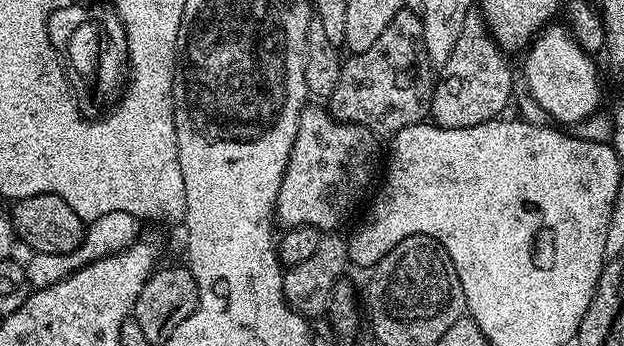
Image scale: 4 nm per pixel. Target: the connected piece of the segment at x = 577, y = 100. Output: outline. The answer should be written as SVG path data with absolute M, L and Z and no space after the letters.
M549 25L528 44L524 59L524 79L532 99L560 125L580 123L600 107L600 71L589 52L578 45L567 26Z

